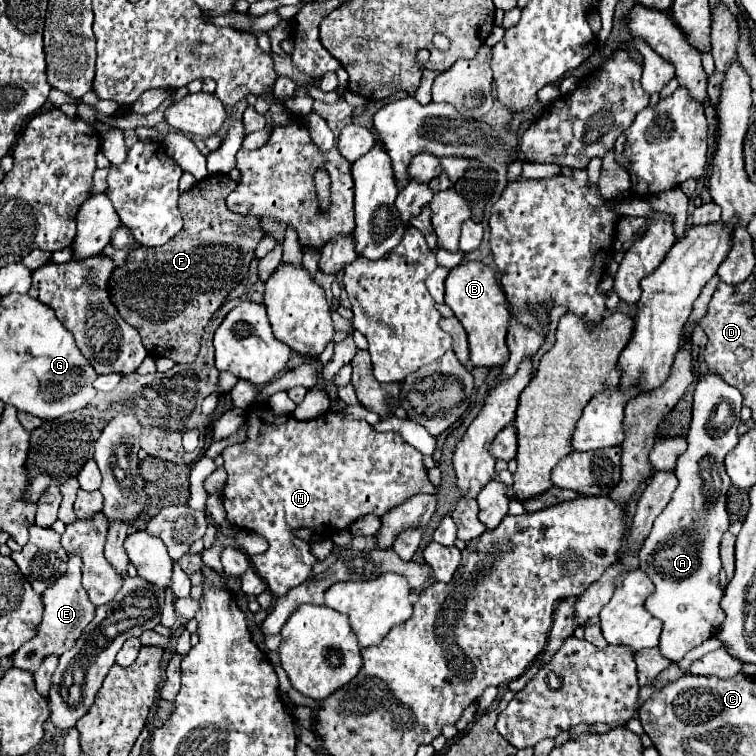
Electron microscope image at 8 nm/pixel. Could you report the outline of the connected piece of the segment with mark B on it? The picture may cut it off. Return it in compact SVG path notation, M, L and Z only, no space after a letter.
M462 263L454 267L446 279L446 293L444 303L454 311L454 317L462 323L468 335L470 347L470 363L474 367L500 367L508 361L508 347L506 347L506 329L508 329L508 301L500 283L496 281L496 273L486 267L484 263Z

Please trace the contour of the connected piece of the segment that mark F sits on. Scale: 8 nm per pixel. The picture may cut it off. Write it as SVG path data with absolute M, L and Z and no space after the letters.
M210 175L198 181L190 191L180 195L178 207L184 219L184 227L168 245L160 249L136 245L128 251L126 261L112 271L108 281L108 293L118 313L124 317L128 325L132 325L146 347L154 357L168 357L176 363L192 363L200 351L200 339L204 327L216 313L216 309L224 303L228 293L244 279L248 267L254 259L254 249L262 239L260 221L256 217L240 217L226 209L226 195L234 191L236 183L226 175Z

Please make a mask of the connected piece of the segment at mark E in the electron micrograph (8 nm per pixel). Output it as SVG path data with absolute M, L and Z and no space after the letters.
M76 553L68 555L68 569L64 573L64 577L60 577L50 589L46 589L42 593L44 597L44 619L40 623L40 629L36 633L34 639L30 639L28 643L24 643L14 655L14 667L36 673L36 669L40 667L42 659L48 655L62 655L64 651L72 649L72 643L78 641L80 633L84 631L84 627L94 619L94 605L90 603L82 583L82 565L80 565L80 557L76 557Z

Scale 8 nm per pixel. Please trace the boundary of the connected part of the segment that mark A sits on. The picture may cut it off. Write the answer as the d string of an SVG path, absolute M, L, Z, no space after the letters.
M708 373L698 381L694 389L692 423L686 433L688 449L680 455L674 471L680 485L670 505L656 517L652 533L638 553L640 569L654 583L654 591L646 599L646 609L664 623L658 649L670 661L680 661L690 649L714 637L724 621L724 611L720 607L724 591L718 583L718 547L722 533L730 525L726 491L732 485L724 469L724 459L738 443L736 427L740 423L740 409L740 391L724 383L718 375Z

